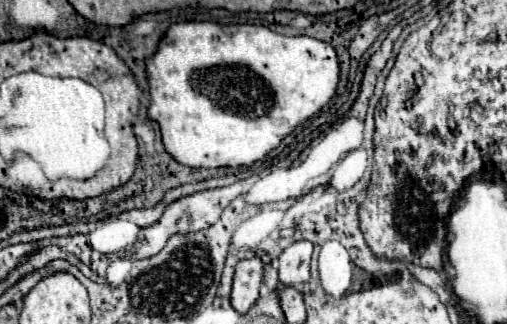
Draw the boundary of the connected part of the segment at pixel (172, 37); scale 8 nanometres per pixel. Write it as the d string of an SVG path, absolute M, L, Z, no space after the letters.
M186 21L186 23L172 25L166 31L164 39L160 41L156 55L152 55L148 59L146 71L148 71L150 97L152 97L148 117L160 125L166 151L178 163L188 165L188 167L240 167L240 165L252 165L254 161L260 161L262 157L266 157L266 153L276 149L282 143L282 139L286 135L290 135L300 123L304 123L306 119L316 115L334 97L334 93L338 89L338 81L340 81L340 61L338 61L336 49L326 41L306 37L306 35L286 37L286 35L274 33L272 29L268 29L264 25L226 25L226 27L222 27L222 25L216 25L210 21Z

